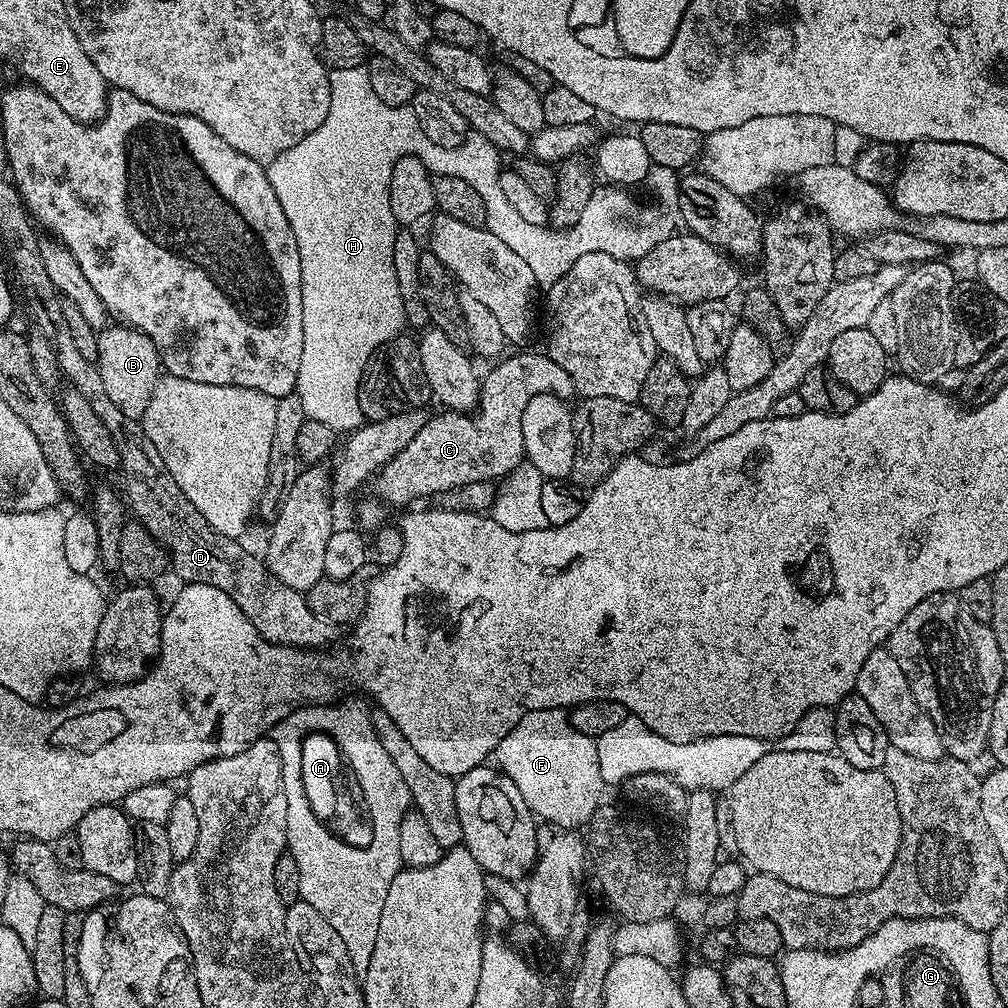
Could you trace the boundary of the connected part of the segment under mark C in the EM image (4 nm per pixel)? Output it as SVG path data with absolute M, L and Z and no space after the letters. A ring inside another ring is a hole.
M530 350L517 351L517 356L505 355L496 362L501 364L496 364L488 373L483 373L480 381L480 402L471 414L440 410L437 416L429 415L425 419L422 430L418 430L418 434L414 434L414 438L406 442L404 449L389 464L385 464L379 472L375 473L376 492L385 505L408 504L419 496L448 492L451 488L462 487L463 484L484 484L487 480L499 482L510 475L519 464L525 463L522 414L530 398L547 392L551 392L553 396L568 398L568 395L573 395L574 392L570 374L566 374L566 370L558 366L558 362L551 360L543 351L528 351Z

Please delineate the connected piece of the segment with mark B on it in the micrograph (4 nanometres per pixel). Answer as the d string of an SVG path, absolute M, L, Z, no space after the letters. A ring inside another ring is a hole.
M108 326L98 335L98 358L96 369L102 374L102 386L106 386L106 398L126 414L126 418L139 421L150 406L157 382L162 375L160 355L145 332L127 326Z

